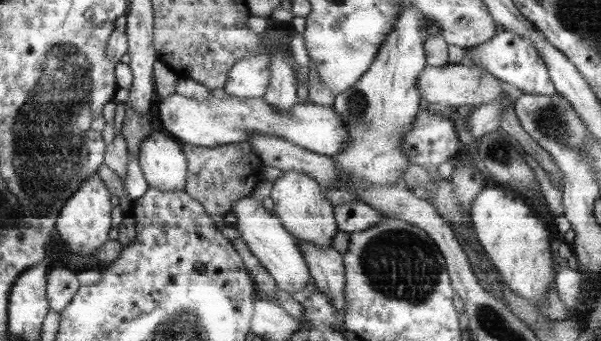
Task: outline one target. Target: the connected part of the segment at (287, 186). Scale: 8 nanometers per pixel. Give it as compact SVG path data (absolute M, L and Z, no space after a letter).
M285 171L276 179L271 192L274 203L273 211L280 216L284 226L288 228L298 241L315 243L319 247L332 247L340 227L335 215L335 207L325 196L323 187L311 175L299 171Z

